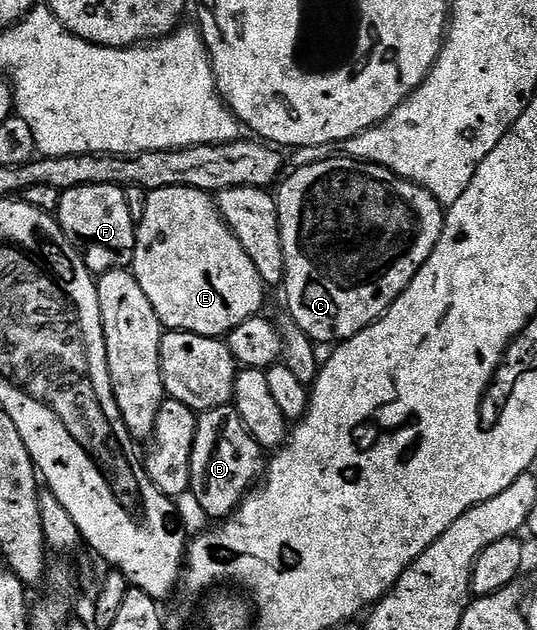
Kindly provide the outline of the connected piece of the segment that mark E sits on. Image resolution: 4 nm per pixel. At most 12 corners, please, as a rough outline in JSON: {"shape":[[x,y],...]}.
{"shape":[[194,188],[148,193],[131,271],[162,325],[228,337],[267,285]]}

